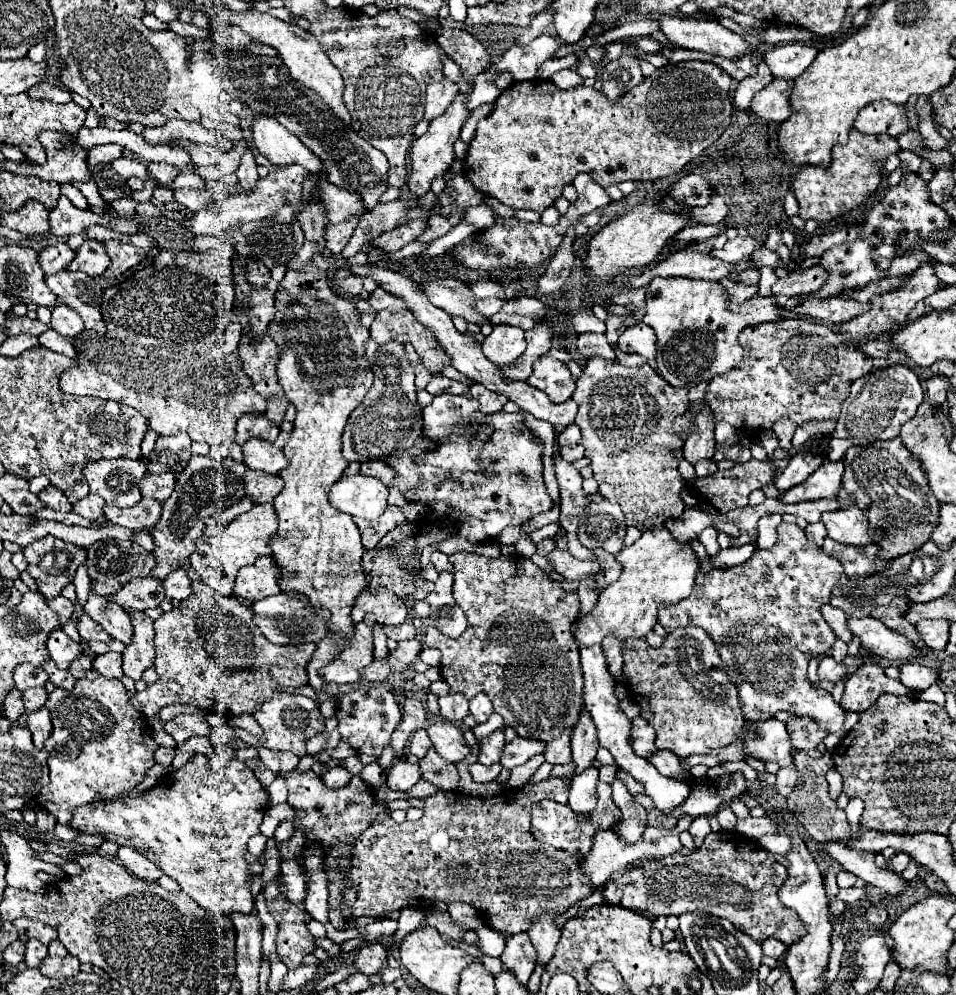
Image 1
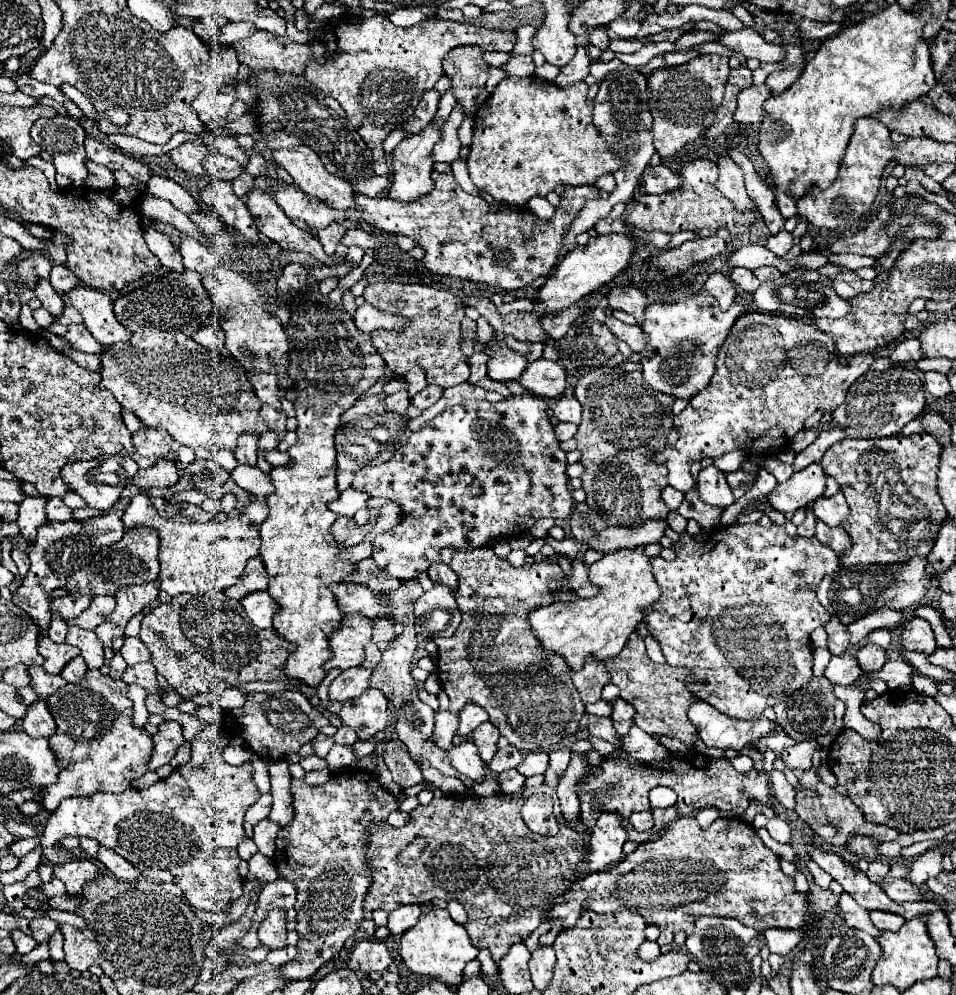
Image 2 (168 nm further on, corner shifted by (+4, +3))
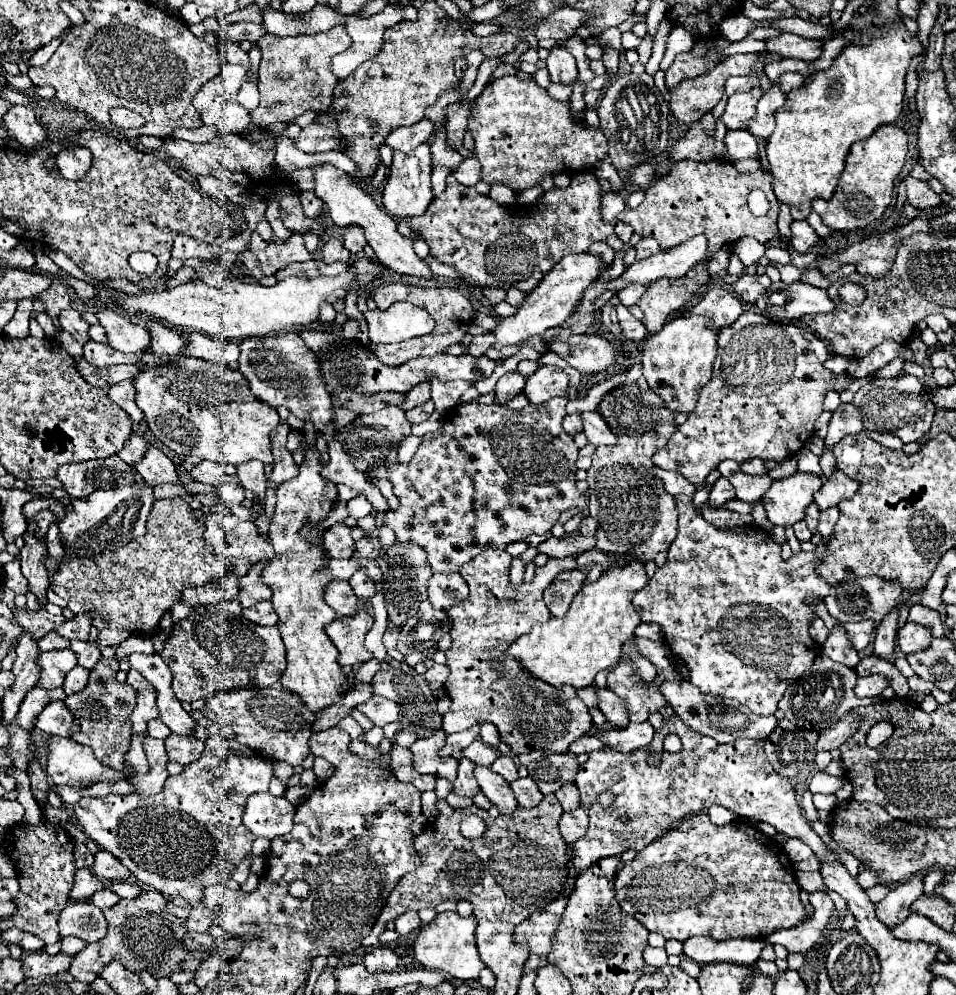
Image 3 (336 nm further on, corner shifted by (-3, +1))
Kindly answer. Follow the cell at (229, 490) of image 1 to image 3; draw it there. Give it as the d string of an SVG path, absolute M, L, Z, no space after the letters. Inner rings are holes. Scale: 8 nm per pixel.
M104 627L104 629L100 631L100 635L98 635L98 639L100 639L98 647L104 649L104 647L108 647L108 645L120 645L120 643L124 643L128 637L130 637L130 633L128 633L126 629Z

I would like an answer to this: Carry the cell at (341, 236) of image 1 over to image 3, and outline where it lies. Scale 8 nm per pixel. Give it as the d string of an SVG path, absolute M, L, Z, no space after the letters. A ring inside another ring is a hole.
M328 239L322 247L322 259L324 263L336 263L336 261L350 261L350 251L342 245L340 239Z

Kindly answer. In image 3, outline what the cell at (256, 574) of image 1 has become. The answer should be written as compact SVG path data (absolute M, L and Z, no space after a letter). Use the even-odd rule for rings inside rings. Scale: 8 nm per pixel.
M256 563L242 579L240 579L240 595L238 601L242 603L242 607L250 607L252 603L258 603L262 599L270 599L270 587L262 581L262 569L264 563Z

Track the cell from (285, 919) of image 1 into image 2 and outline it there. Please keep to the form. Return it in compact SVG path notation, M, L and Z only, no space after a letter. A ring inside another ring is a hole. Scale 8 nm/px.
M281 909L269 911L269 917L259 927L259 941L271 949L281 949L287 945L285 937L287 937L285 911Z

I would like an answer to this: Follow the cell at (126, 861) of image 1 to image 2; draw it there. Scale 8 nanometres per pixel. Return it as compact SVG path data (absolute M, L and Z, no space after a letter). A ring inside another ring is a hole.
M99 849L97 853L97 861L105 865L105 869L115 877L115 879L123 879L123 881L135 881L141 873L123 857L115 855L115 851L111 849Z

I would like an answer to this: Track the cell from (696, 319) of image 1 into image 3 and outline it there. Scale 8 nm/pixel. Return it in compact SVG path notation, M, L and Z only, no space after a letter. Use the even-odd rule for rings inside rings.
M702 315L676 317L676 319L668 321L662 327L662 331L646 337L646 345L644 345L644 351L642 351L644 377L650 385L650 389L654 393L658 393L666 401L666 407L670 407L674 411L692 413L694 407L696 407L696 401L698 401L698 393L712 379L712 363L714 363L716 353L718 353L718 329L710 329L708 323L710 323L710 319L702 317Z

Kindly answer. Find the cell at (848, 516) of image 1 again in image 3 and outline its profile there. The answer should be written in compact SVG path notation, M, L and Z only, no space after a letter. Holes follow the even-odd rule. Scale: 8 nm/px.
M836 469L834 477L826 479L822 489L814 495L814 503L820 507L820 511L838 507L838 503L844 499L850 499L856 493L856 489L858 489L858 483Z

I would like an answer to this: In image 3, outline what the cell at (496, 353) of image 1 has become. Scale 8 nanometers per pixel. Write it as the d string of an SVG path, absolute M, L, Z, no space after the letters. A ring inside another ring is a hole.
M510 371L510 373L502 375L494 389L496 403L508 403L514 395L518 395L524 389L524 383L526 383L526 377L518 371Z

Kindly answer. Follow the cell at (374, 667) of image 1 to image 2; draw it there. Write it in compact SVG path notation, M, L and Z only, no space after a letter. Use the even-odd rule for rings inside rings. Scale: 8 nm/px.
M363 667L345 669L329 685L329 701L345 703L347 699L359 697L365 689L369 689L369 679L371 679L371 669L363 669Z

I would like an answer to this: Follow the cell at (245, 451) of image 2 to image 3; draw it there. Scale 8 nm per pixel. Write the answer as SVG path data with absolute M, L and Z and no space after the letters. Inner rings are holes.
M248 461L236 467L238 469L238 479L244 489L250 489L260 501L264 501L264 491L266 491L266 481L264 481L264 463L260 461Z

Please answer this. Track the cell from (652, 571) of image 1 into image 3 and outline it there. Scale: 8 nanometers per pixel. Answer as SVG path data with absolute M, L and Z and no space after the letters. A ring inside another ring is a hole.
M628 561L626 565L614 565L598 581L580 589L564 617L550 617L544 625L536 623L530 633L518 637L510 645L510 655L534 677L554 687L572 685L580 689L592 685L598 671L612 669L618 663L624 643L634 637L634 629L642 623L632 605L632 597L646 583L648 573L644 563Z

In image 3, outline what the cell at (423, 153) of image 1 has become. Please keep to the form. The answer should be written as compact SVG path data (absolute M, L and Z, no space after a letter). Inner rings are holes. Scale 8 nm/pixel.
M428 143L418 145L410 153L394 151L394 161L392 161L384 191L382 191L384 207L396 217L422 215L428 209L430 201L434 199L432 185L430 185L430 173L432 173L432 155L430 155L430 145Z

